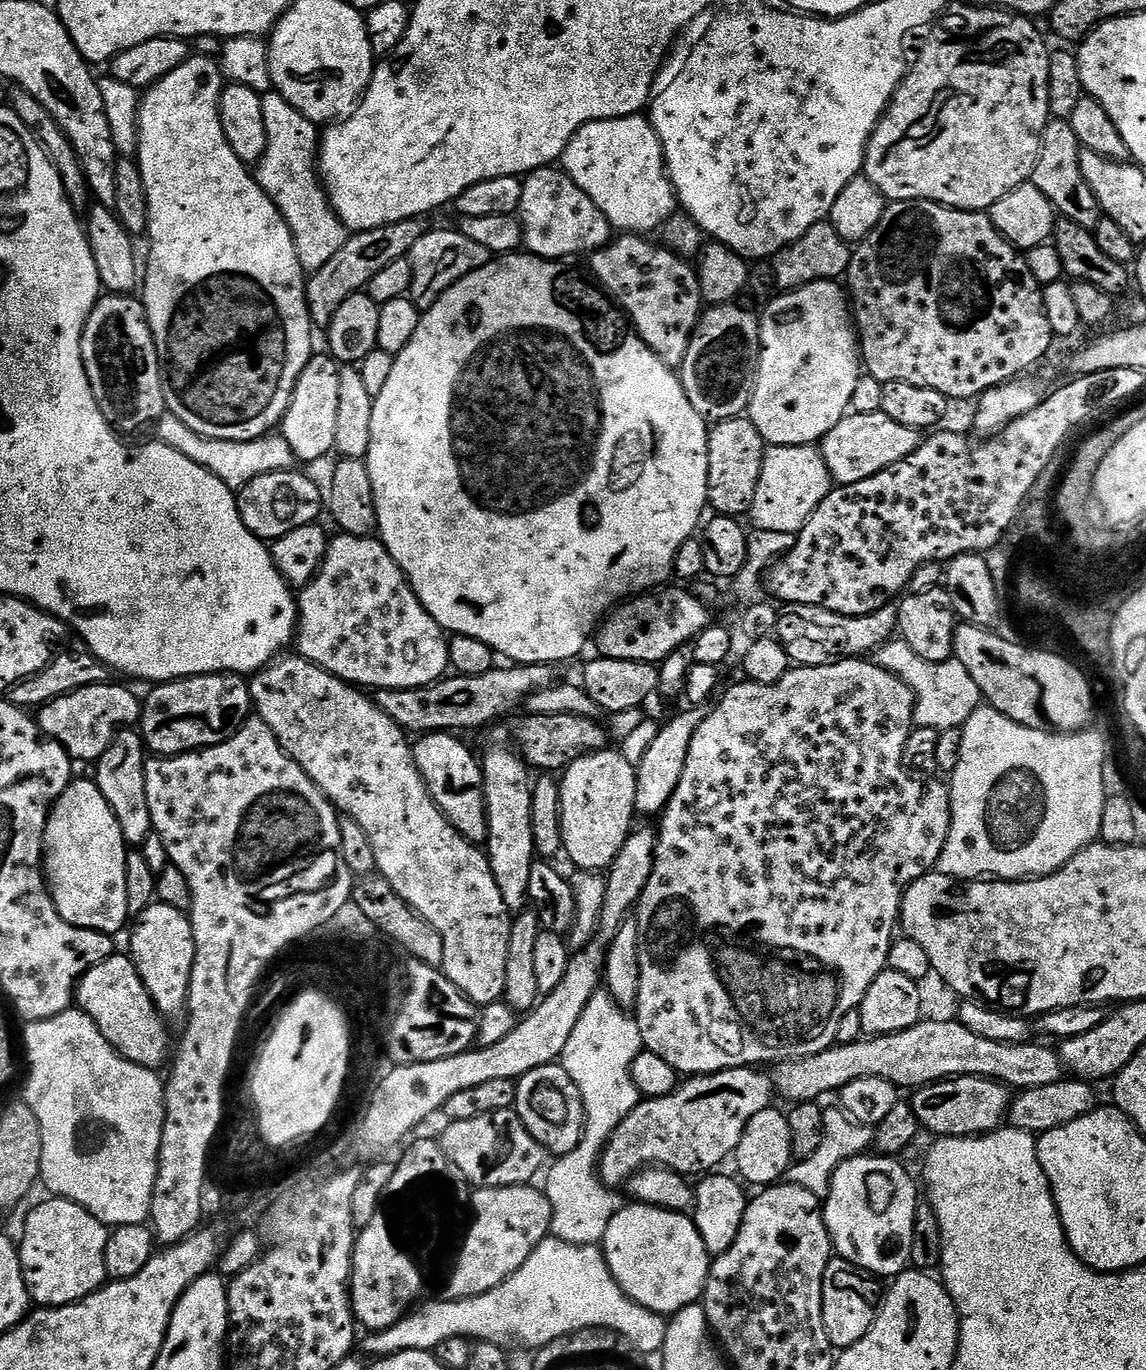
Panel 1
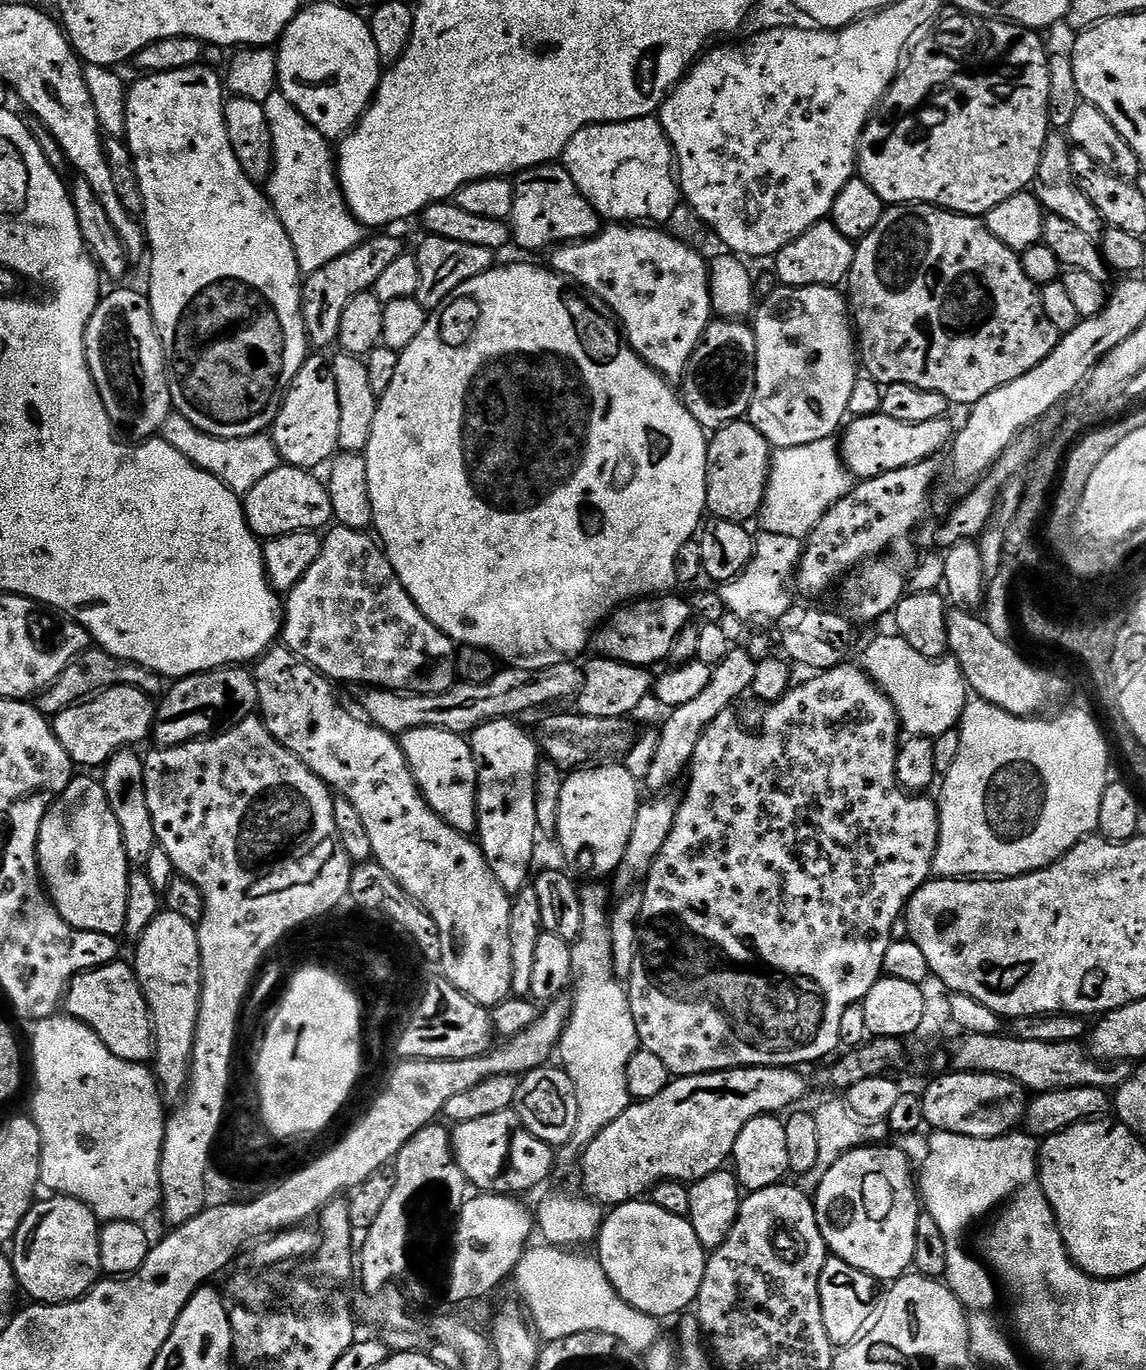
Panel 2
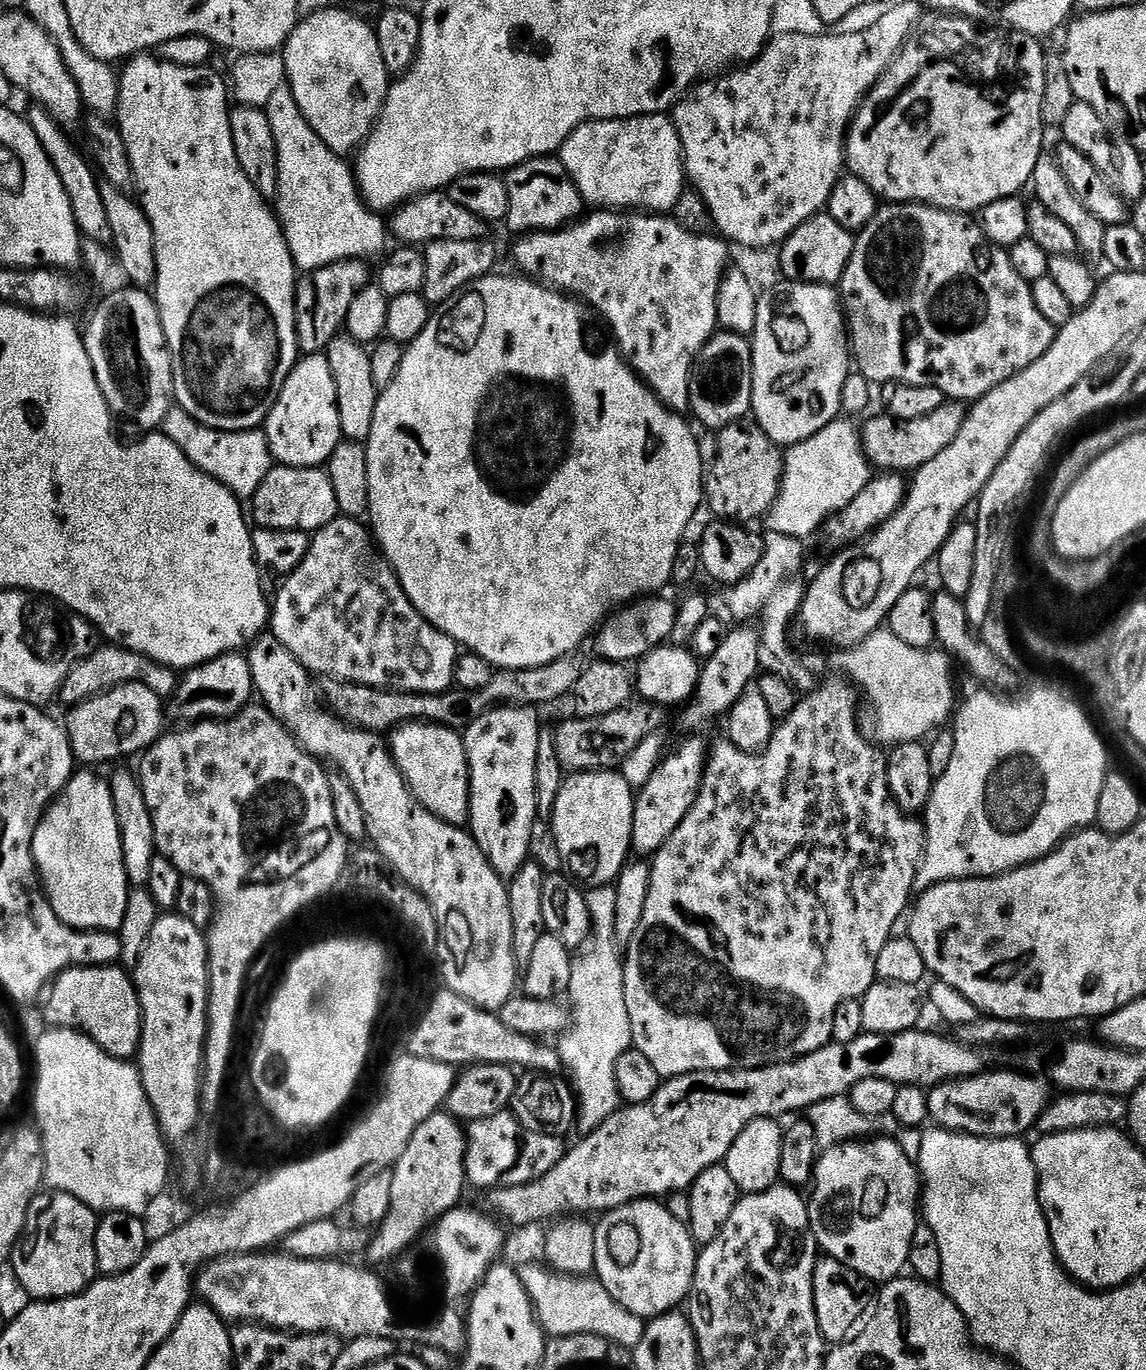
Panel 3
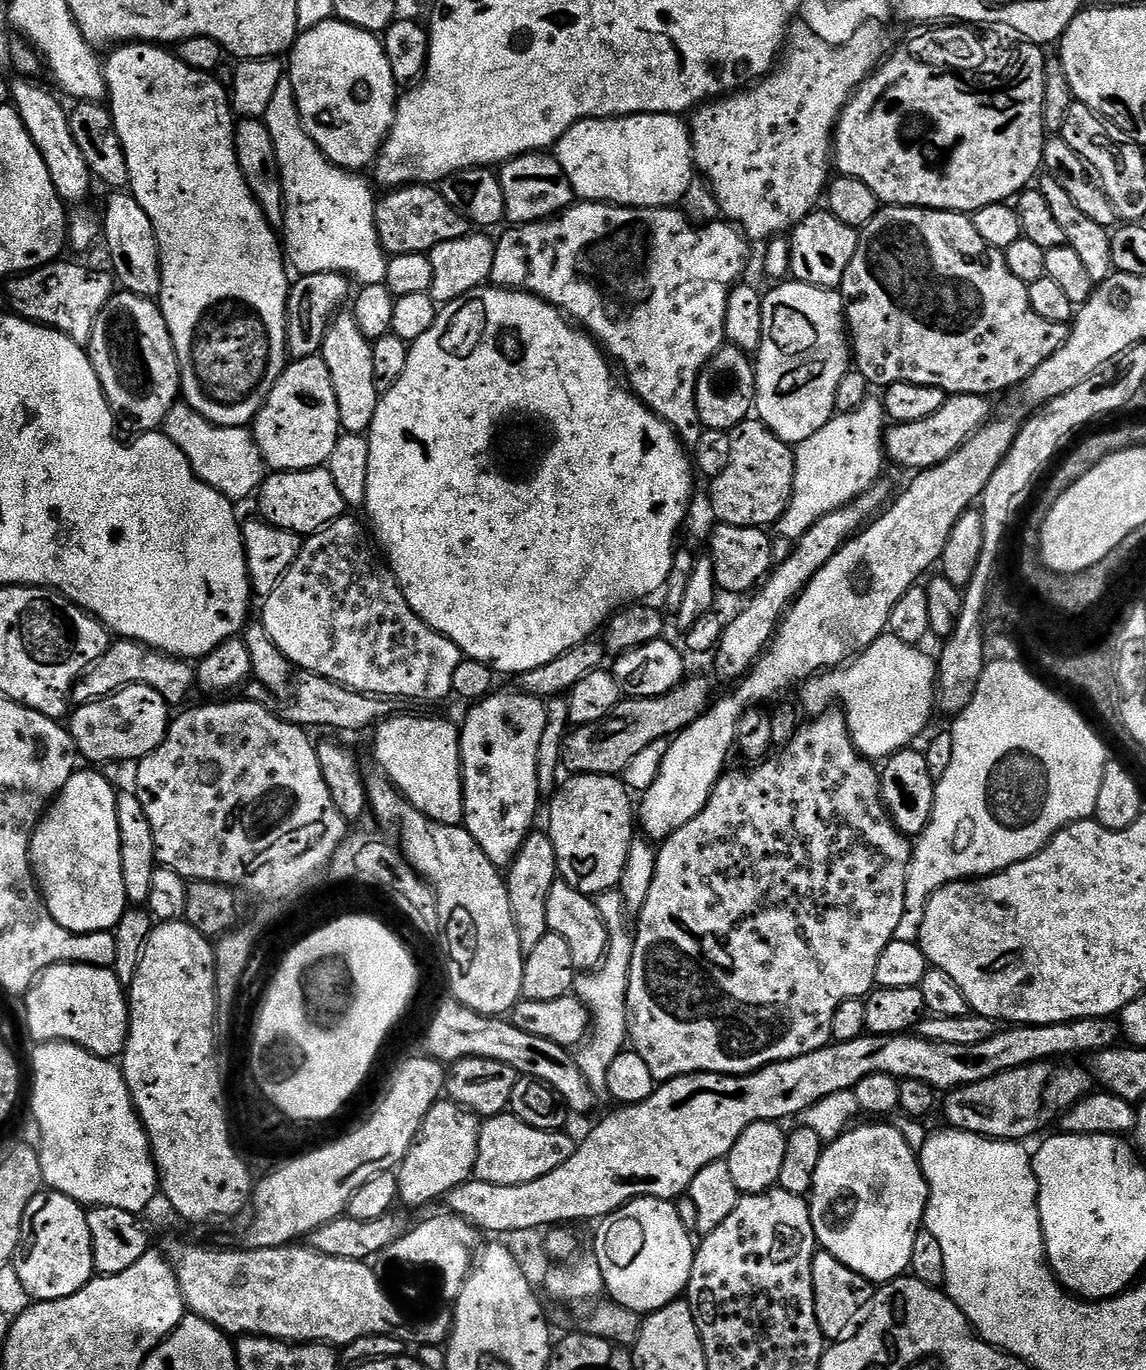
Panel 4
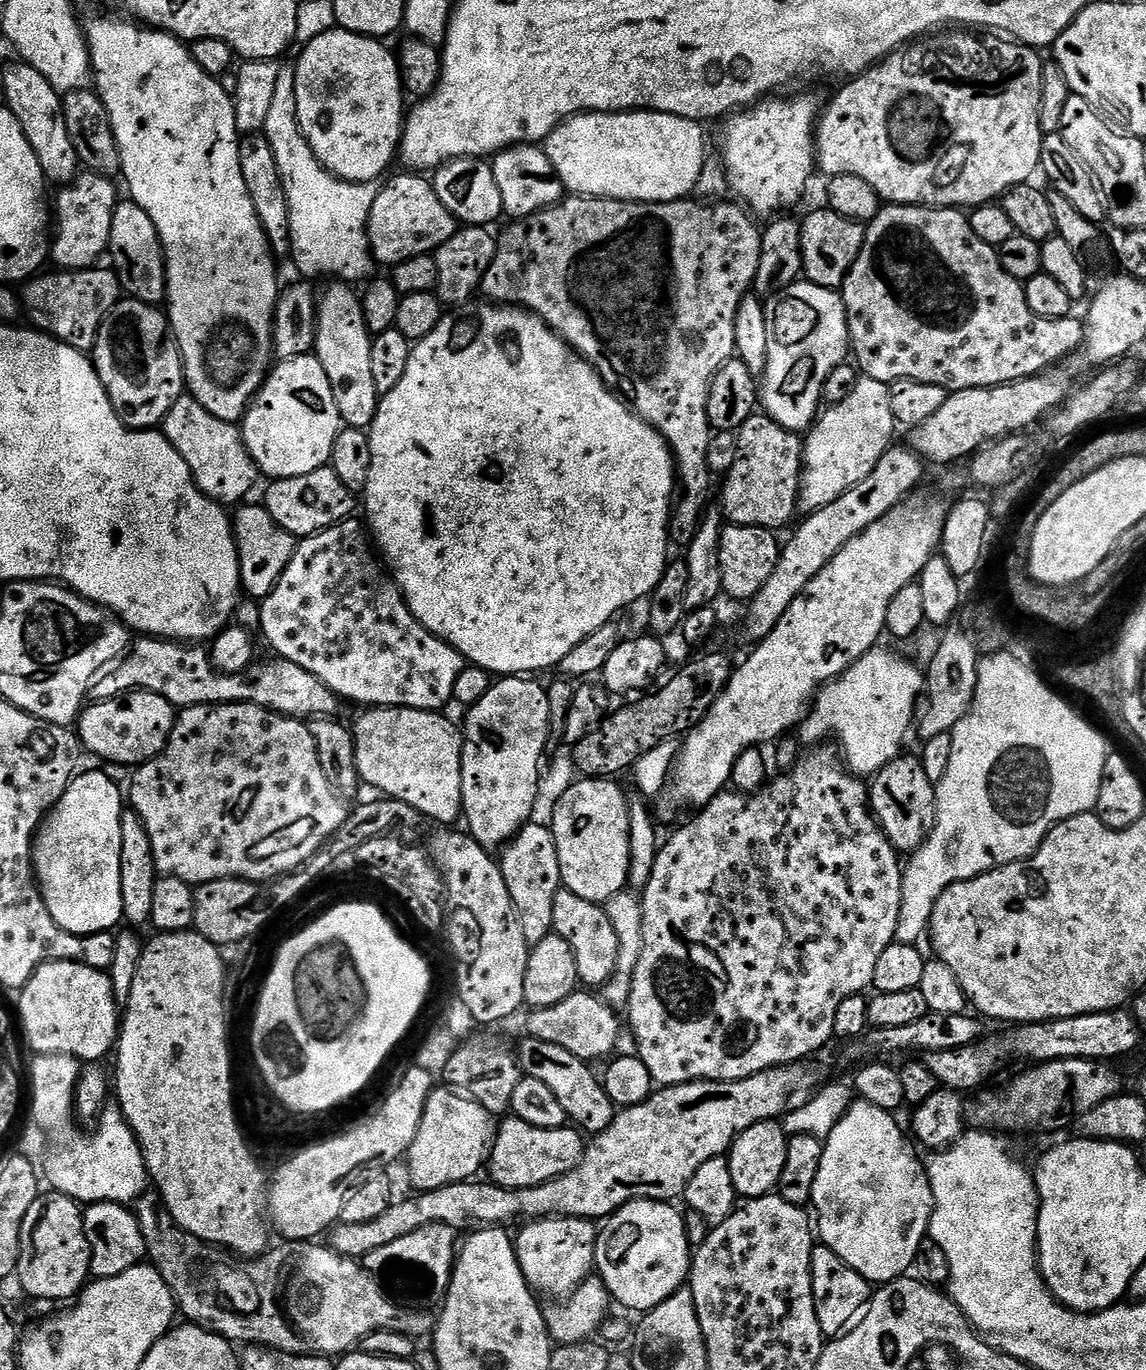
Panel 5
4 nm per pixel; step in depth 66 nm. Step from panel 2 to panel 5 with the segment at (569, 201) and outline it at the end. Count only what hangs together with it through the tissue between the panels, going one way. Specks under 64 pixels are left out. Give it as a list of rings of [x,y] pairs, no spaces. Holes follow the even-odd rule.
[[[516,144],[496,153],[491,157],[490,163],[494,170],[494,182],[498,182],[498,190],[502,193],[505,217],[527,220],[536,212],[552,208],[565,199],[564,184],[556,177],[554,166],[543,147],[536,144]]]

